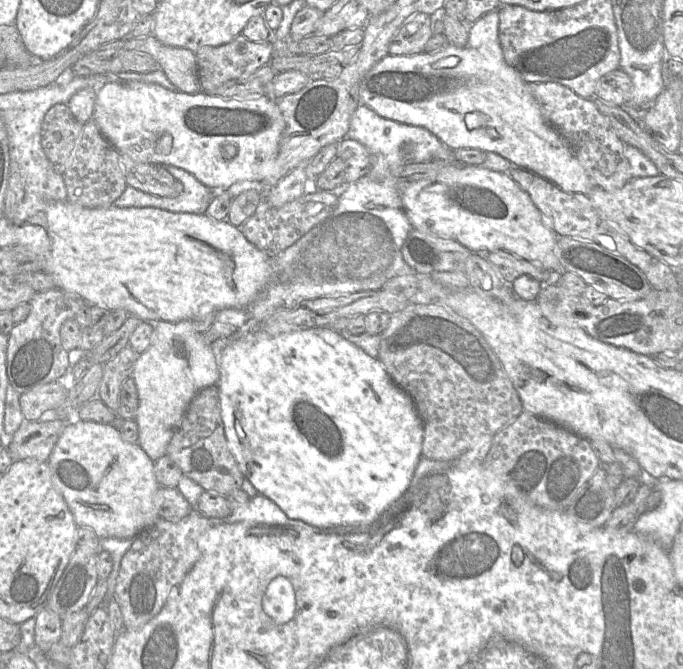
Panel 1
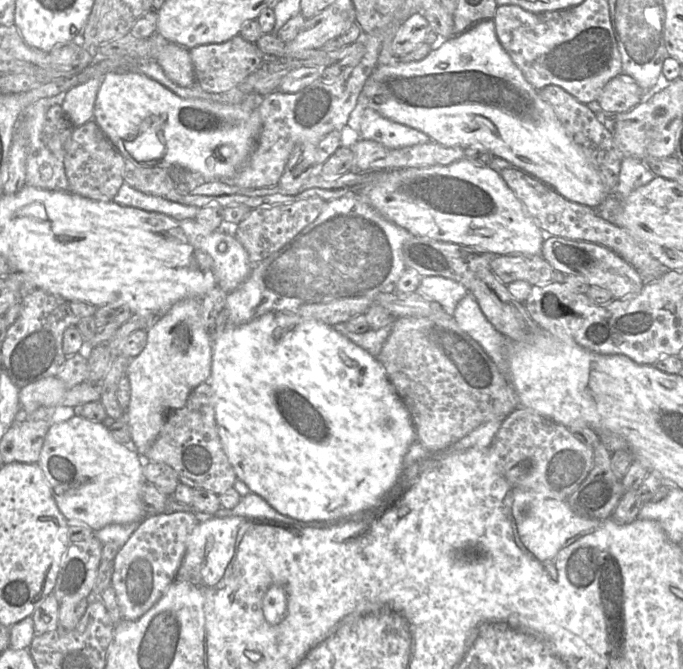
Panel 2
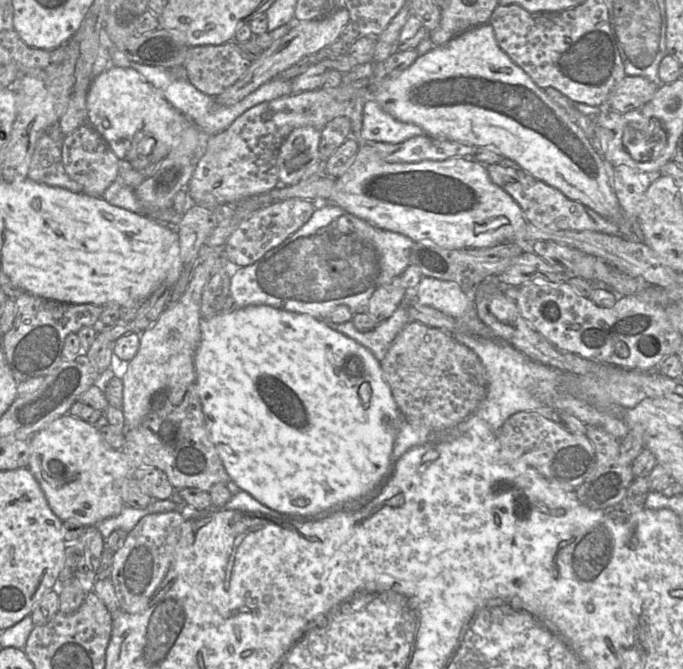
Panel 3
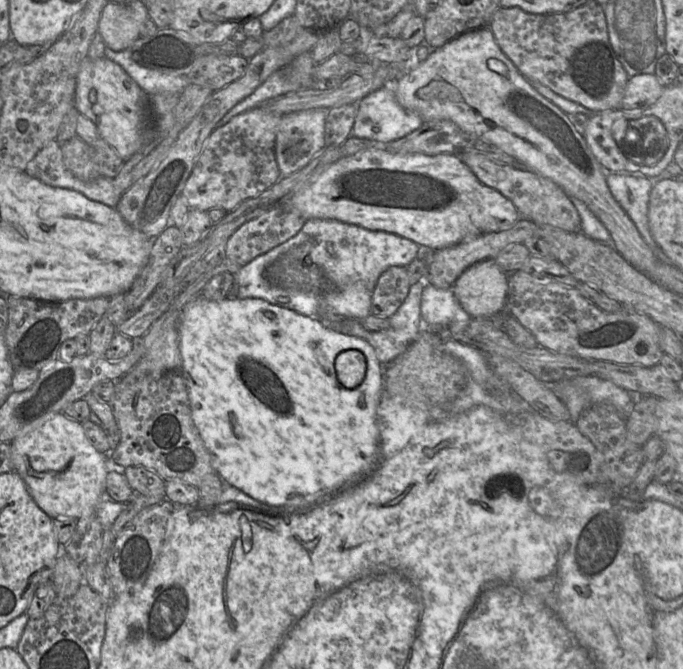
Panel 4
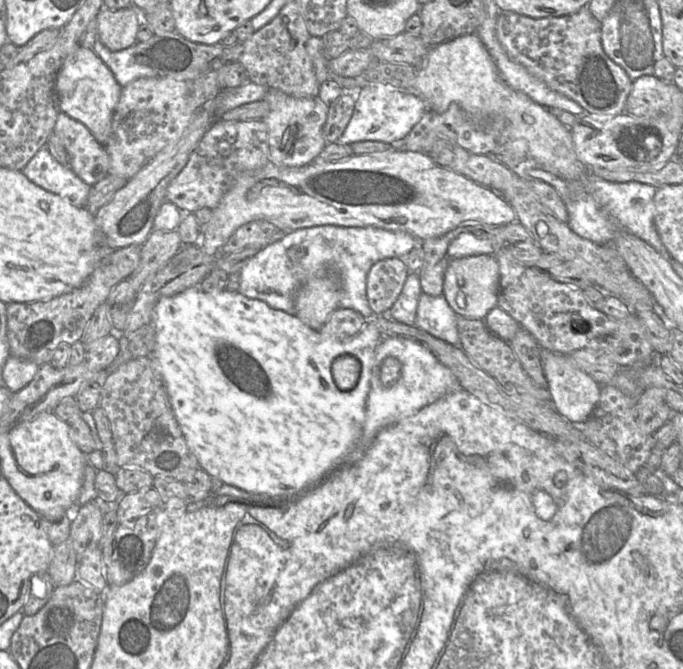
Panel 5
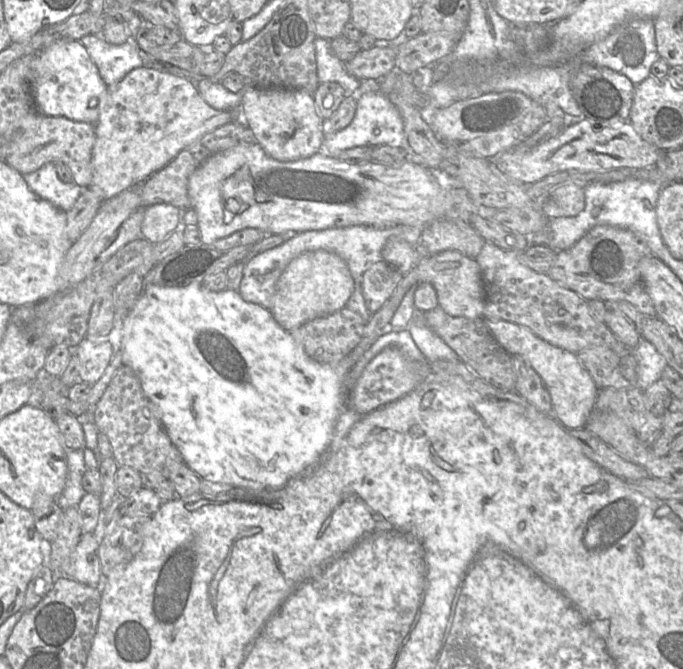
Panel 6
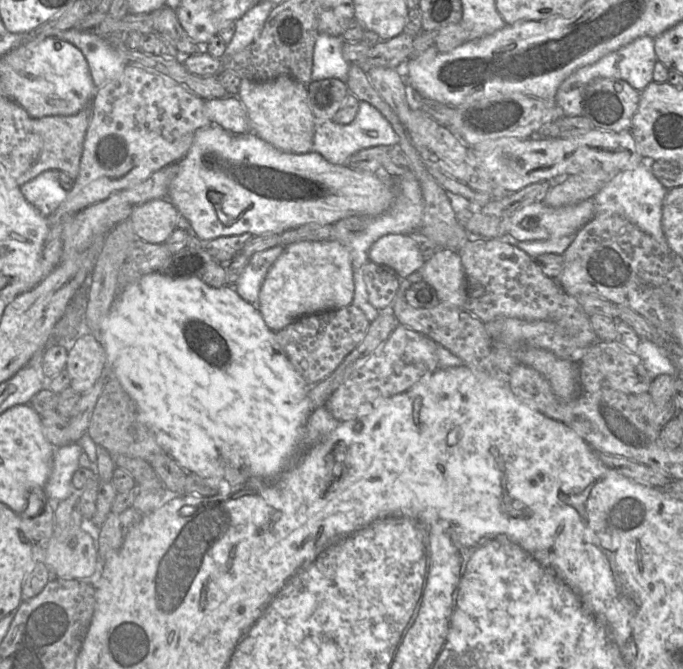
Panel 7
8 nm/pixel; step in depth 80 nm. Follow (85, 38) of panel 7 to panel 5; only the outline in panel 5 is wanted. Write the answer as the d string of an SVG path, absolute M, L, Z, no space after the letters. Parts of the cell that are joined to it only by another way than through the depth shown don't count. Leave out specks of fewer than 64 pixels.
M98 39L92 50L111 70L121 87L139 78L160 77L152 68L136 62L133 46L120 51L112 51Z

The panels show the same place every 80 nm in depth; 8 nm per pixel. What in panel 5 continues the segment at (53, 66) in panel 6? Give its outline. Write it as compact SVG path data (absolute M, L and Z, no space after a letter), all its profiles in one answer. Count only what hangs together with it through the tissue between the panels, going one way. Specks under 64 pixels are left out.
M83 46L66 58L55 80L59 111L86 125L101 144L109 138L111 119L121 90L107 65L92 49Z

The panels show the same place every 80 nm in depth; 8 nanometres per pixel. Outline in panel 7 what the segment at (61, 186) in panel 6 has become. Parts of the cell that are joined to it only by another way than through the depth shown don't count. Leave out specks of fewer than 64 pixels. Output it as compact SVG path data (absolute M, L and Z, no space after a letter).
M47 170L21 186L25 199L43 216L53 213L68 196L60 185L58 170Z

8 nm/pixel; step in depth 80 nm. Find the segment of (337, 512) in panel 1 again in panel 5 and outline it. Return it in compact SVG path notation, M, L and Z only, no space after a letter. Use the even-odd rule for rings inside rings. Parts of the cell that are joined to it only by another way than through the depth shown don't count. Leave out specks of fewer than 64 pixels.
M194 286L174 296L159 299L153 309L150 324L154 328L154 347L150 356L158 364L158 371L164 382L175 418L201 469L206 471L214 482L234 486L250 494L253 500L262 504L272 501L283 501L287 504L352 459L360 450L363 443L367 398L375 365L375 351L382 337L379 330L373 326L376 325L376 318L354 337L336 340L323 337L318 330L303 323L294 313L272 308L262 300L246 297L239 291L231 292L226 289L207 292L199 286ZM342 355L356 357L362 366L360 379L355 388L350 391L339 389L332 376L332 363Z

